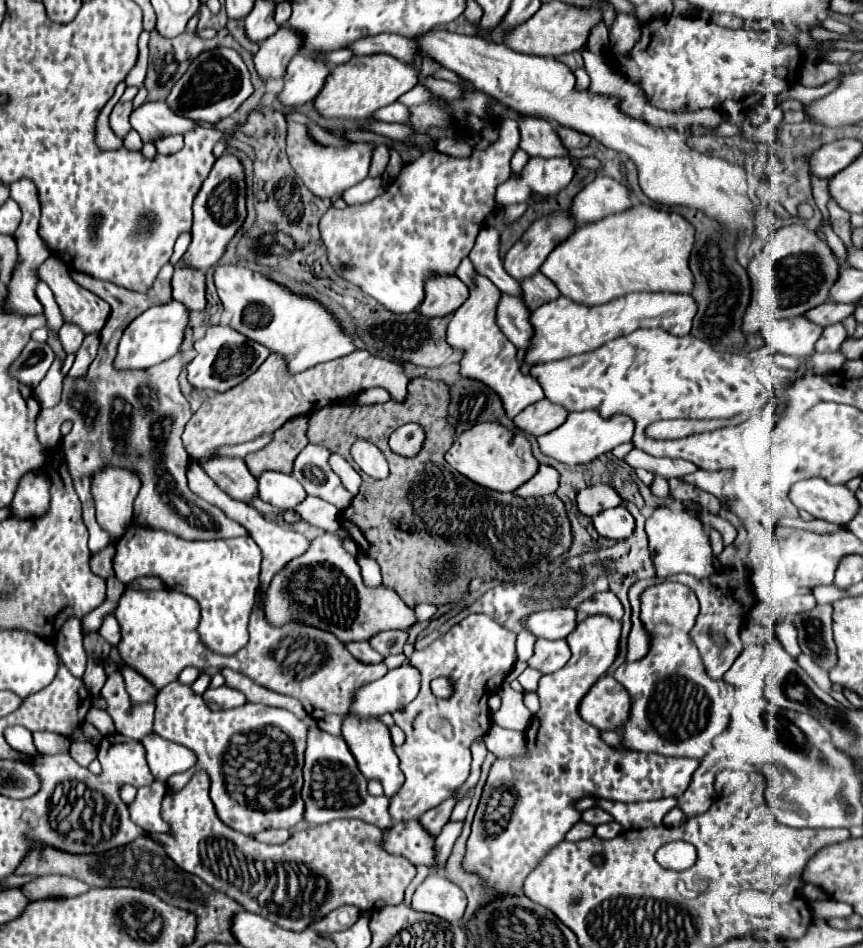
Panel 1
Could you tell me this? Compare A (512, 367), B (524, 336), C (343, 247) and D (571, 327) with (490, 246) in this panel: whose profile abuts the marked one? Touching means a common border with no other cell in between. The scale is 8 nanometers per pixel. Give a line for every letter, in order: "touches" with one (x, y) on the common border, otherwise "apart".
A: touches (490, 280)
B: touches (512, 295)
C: touches (474, 240)
D: apart

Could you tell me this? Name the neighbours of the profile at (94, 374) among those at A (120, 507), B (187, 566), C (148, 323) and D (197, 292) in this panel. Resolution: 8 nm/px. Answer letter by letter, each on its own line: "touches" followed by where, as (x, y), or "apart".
A: touches (93, 499)
B: touches (183, 537)
C: touches (134, 368)
D: touches (170, 282)

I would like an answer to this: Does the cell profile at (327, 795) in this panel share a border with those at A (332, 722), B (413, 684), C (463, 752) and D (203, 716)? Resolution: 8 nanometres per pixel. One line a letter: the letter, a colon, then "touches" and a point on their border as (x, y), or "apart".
A: touches (327, 732)
B: touches (353, 757)
C: touches (389, 811)
D: touches (302, 771)

